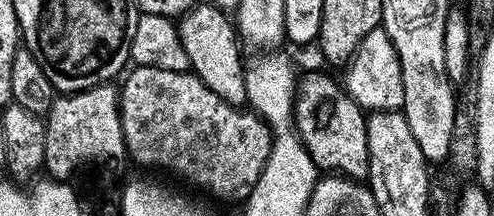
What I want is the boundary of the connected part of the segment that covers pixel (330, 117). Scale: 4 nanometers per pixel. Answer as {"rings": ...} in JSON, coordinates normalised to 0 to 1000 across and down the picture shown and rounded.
{"rings":[[[628,329],[613,366],[609,352],[601,370],[595,426],[595,597],[646,796],[682,801],[727,838],[747,815],[743,546],[737,500],[672,352]]]}

